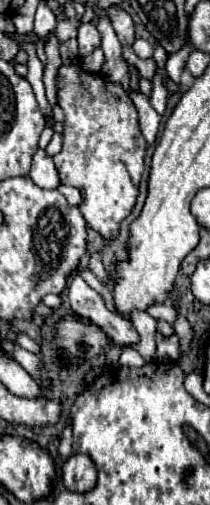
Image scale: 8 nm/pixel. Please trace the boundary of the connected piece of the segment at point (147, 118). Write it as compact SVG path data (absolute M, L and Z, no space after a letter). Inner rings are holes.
M131 94L137 110L139 110L139 126L141 126L141 132L147 140L147 144L153 144L155 138L157 138L157 130L159 130L159 122L161 122L161 116L151 108L147 96L143 94Z

